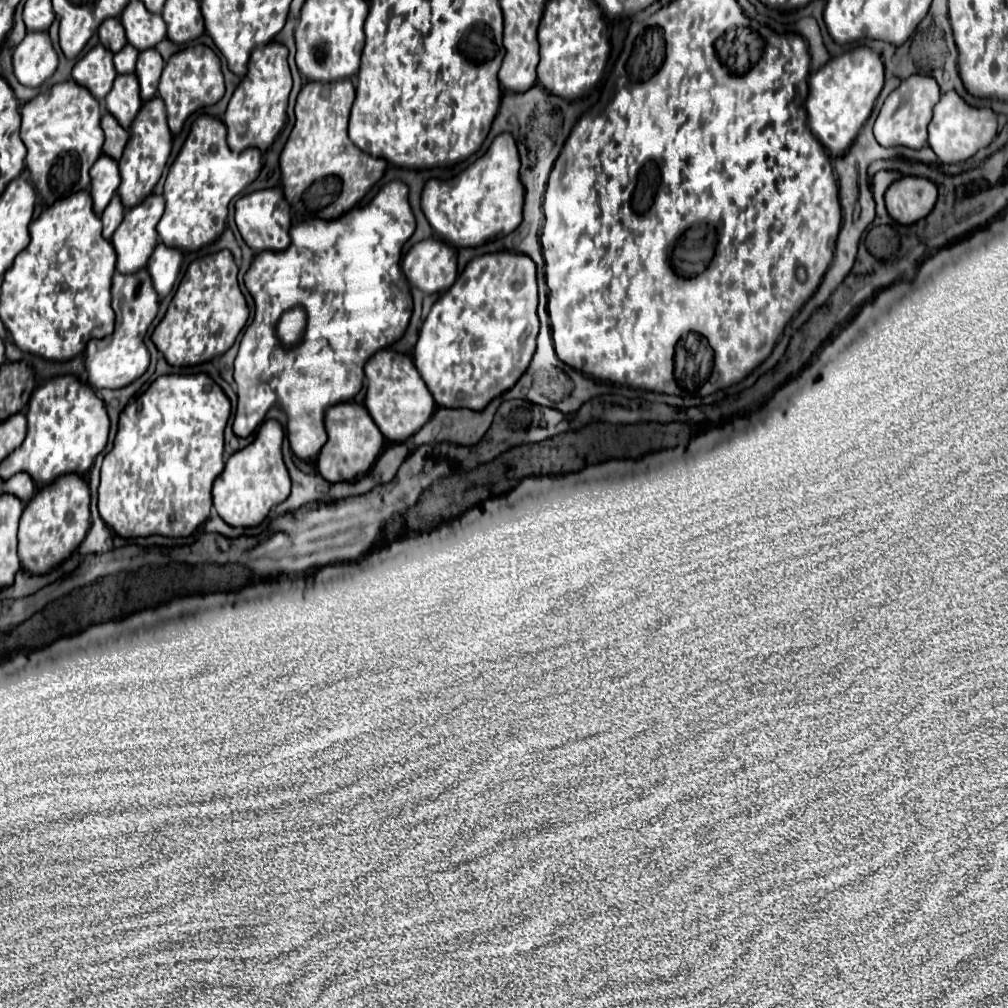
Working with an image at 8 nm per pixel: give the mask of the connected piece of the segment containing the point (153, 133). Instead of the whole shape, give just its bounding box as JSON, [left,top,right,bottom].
[118,97,172,209]

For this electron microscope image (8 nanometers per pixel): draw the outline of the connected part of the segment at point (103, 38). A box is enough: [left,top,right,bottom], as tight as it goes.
[98,17,126,53]

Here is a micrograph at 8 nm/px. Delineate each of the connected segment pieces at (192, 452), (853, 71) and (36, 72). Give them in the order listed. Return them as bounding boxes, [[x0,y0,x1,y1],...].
[[98,373,230,537],[806,47,884,157],[14,33,58,87]]

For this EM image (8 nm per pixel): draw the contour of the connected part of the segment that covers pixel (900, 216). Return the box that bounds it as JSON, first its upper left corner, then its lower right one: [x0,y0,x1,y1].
[886,177,938,225]

